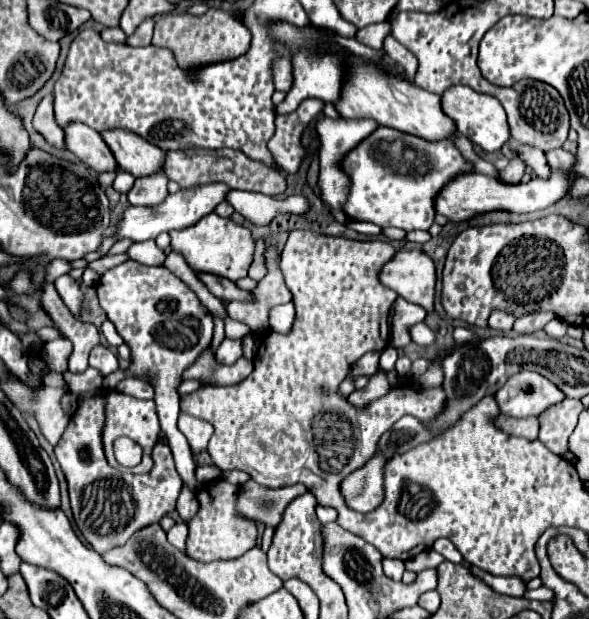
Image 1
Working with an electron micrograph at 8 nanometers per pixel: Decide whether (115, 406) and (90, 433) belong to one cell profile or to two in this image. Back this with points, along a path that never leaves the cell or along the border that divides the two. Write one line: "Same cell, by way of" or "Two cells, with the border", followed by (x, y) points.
Two cells, with the border (102, 389), (102, 394), (106, 395), (106, 418), (101, 435), (103, 437), (104, 452), (110, 466), (117, 469), (121, 468)

